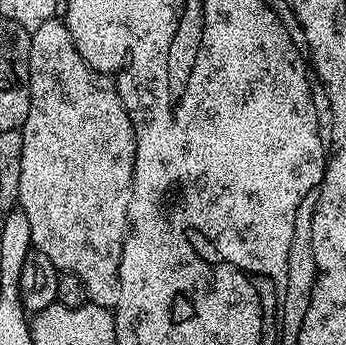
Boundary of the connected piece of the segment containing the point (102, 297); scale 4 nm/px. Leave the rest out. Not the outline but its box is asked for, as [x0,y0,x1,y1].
[19,19,137,310]

